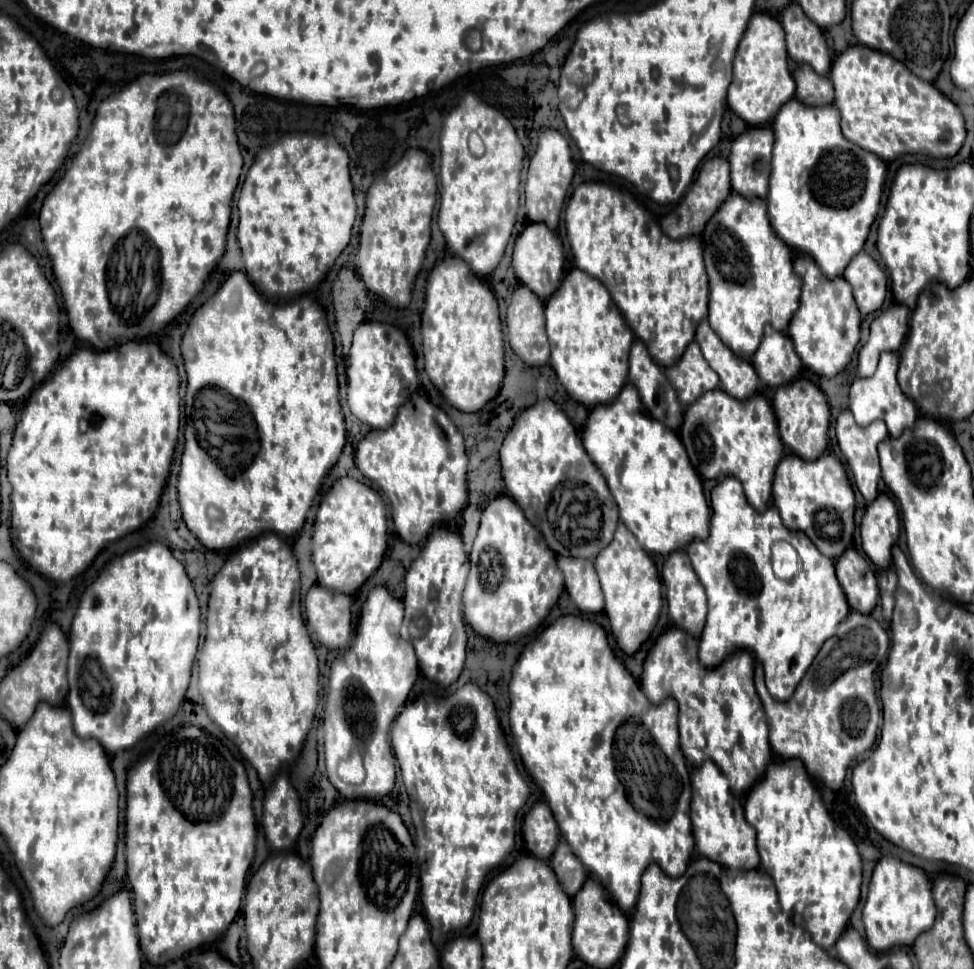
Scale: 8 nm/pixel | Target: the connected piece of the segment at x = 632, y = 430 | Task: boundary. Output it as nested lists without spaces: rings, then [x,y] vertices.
[[[626,384],[614,402],[600,404],[590,412],[582,434],[582,442],[584,442],[584,450],[588,452],[596,468],[602,472],[610,488],[610,494],[618,504],[620,522],[636,536],[644,552],[668,556],[676,550],[686,548],[694,540],[708,538],[710,508],[704,498],[702,480],[692,470],[692,464],[688,462],[686,450],[680,438],[676,436],[676,432],[668,430],[662,422],[646,416],[638,392],[632,384]]]

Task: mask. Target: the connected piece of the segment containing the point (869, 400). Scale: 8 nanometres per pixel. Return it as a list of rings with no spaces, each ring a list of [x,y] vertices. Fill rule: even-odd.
[[[884,352],[880,356],[876,374],[870,378],[854,380],[854,384],[850,388],[850,410],[854,414],[856,424],[868,426],[876,420],[884,420],[888,426],[888,434],[892,438],[898,438],[918,418],[918,410],[916,410],[914,402],[904,396],[904,392],[900,390],[900,386],[896,382],[896,372],[898,372],[898,356],[894,352]]]

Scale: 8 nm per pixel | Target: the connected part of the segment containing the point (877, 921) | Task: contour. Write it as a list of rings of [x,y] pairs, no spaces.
[[[884,856],[872,874],[868,900],[864,904],[862,922],[866,940],[874,950],[890,950],[894,946],[912,946],[918,934],[928,932],[936,920],[936,906],[932,900],[932,882],[914,866],[908,866],[892,856]]]

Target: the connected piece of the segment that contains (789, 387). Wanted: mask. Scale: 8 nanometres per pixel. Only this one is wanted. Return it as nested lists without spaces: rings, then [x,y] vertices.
[[[806,378],[794,380],[776,388],[772,400],[774,414],[778,418],[778,432],[782,442],[802,460],[816,460],[828,448],[828,426],[830,426],[830,408],[822,390],[810,384]]]

